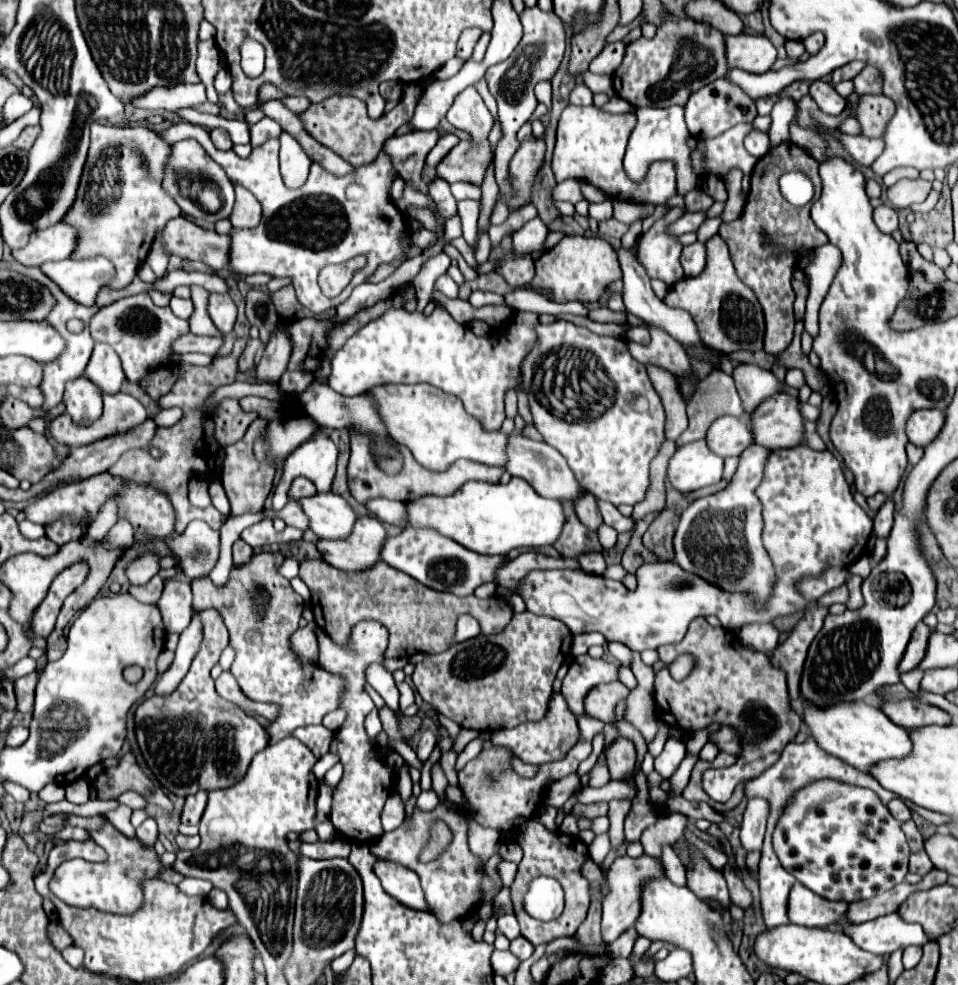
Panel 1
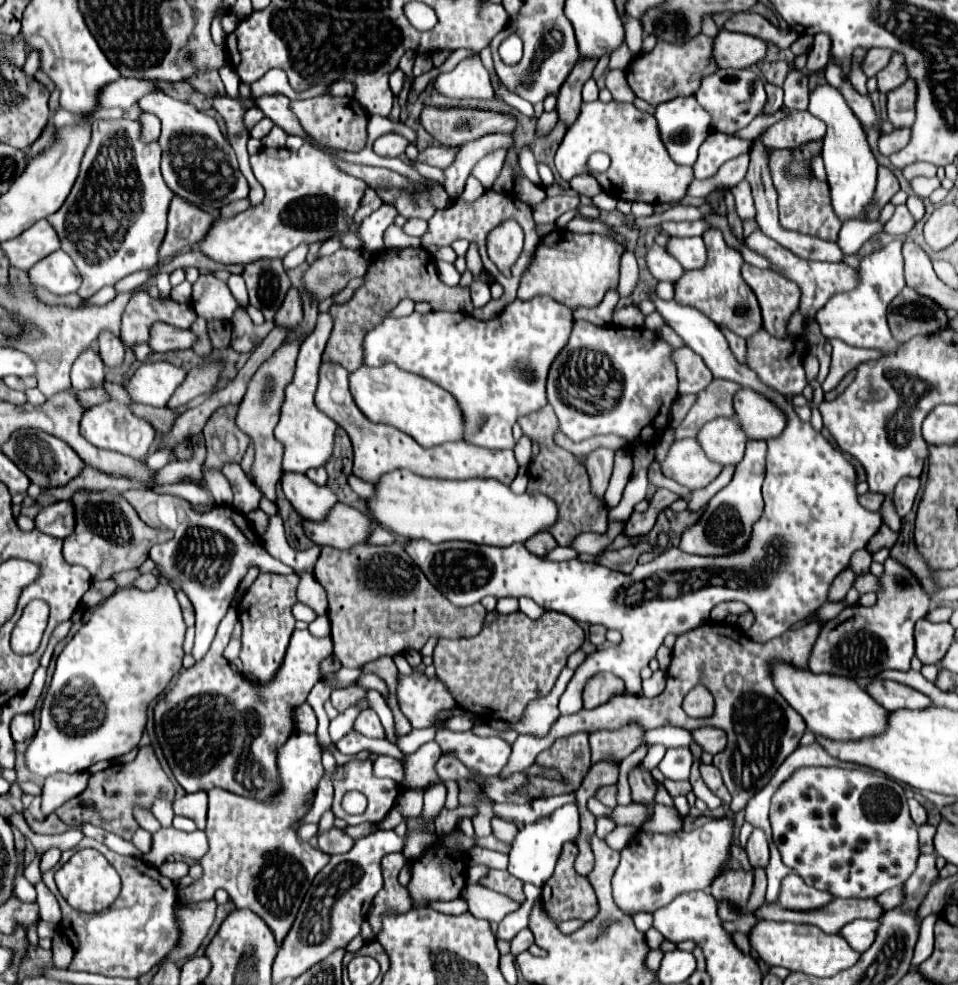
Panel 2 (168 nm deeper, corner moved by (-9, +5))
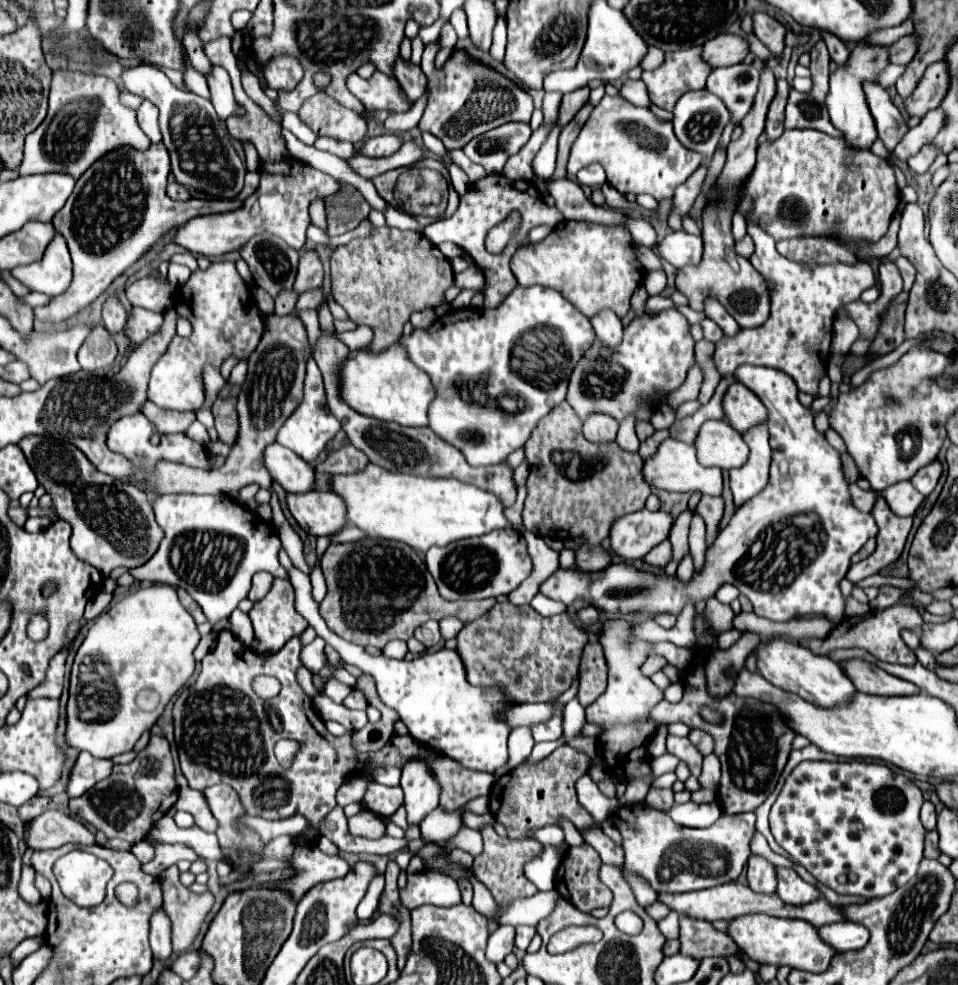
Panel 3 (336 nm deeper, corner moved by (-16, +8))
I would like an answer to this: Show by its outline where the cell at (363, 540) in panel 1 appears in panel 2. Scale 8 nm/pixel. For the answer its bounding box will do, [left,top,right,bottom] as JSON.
[301,502,371,550]

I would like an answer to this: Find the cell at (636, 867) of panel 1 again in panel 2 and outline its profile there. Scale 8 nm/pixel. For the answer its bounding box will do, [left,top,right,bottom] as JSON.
[613,816,735,912]

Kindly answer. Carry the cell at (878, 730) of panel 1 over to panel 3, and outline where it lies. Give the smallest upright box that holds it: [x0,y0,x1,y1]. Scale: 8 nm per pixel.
[758,639,856,709]

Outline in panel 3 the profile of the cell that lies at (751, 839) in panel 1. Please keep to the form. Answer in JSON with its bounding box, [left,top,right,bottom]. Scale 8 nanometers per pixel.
[748,855,776,893]

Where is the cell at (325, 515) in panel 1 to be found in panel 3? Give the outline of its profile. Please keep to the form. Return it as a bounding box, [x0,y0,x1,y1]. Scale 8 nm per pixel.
[264,443,316,493]

